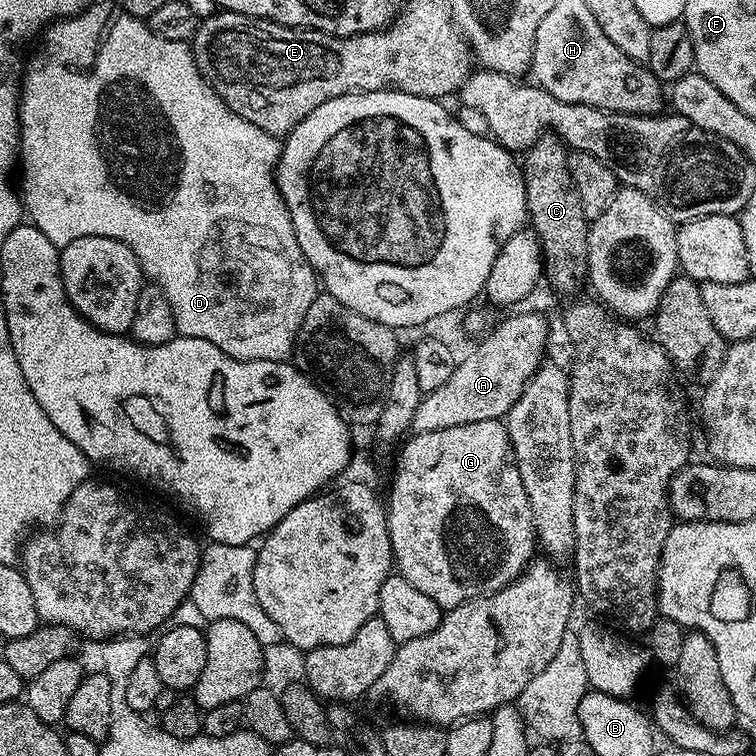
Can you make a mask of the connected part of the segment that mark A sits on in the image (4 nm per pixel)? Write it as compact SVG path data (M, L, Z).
M538 313L506 317L465 360L463 357L457 363L446 386L421 395L411 431L430 434L430 430L450 430L450 426L466 426L470 422L503 421L514 402L518 402L526 382L540 369L547 344L548 324Z

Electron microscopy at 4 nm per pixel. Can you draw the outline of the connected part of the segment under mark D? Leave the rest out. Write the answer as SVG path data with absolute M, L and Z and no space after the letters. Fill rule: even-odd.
M92 2L83 12L49 24L42 33L44 45L40 53L23 73L18 164L21 169L24 167L22 204L27 219L42 230L46 238L50 238L57 250L65 248L74 238L87 236L114 238L130 246L130 250L134 250L134 258L138 258L141 272L162 290L162 294L166 294L166 302L170 302L170 310L174 310L179 335L206 338L206 342L214 342L218 350L235 360L287 361L292 355L296 332L306 318L306 310L310 310L310 302L314 302L318 294L318 277L302 254L302 246L298 246L294 222L290 222L288 207L276 185L281 141L254 126L254 122L246 122L246 118L234 114L234 110L226 106L222 97L204 81L204 75L192 57L189 41L158 38L158 34L149 30L141 17L119 15L112 16L112 8L108 4Z

